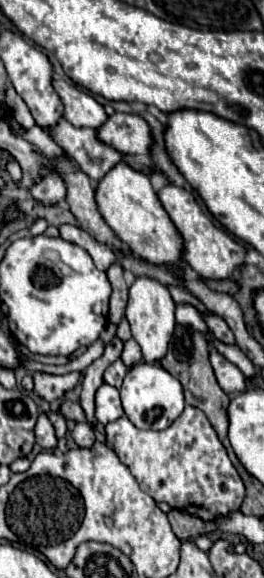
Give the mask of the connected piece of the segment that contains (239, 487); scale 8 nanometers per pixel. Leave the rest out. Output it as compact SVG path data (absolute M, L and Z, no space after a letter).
M186 405L184 413L164 431L142 431L122 415L118 421L106 425L106 439L120 461L130 469L140 489L154 501L164 501L172 509L186 511L204 521L214 521L232 509L240 509L246 493L244 483L200 409Z

